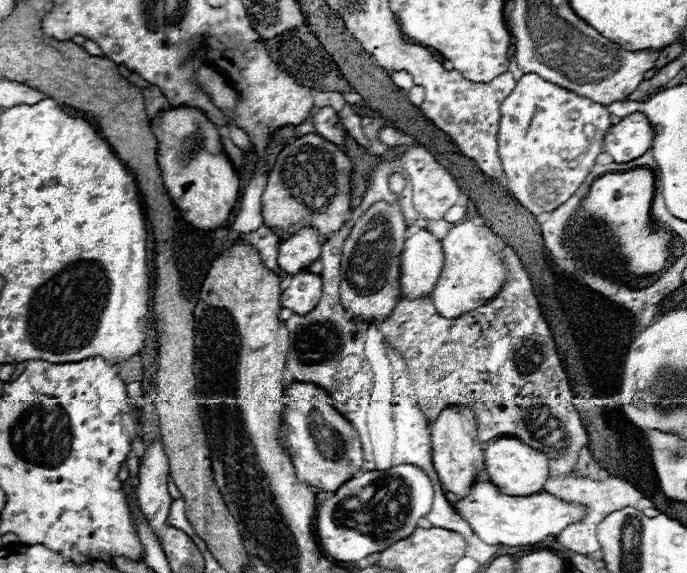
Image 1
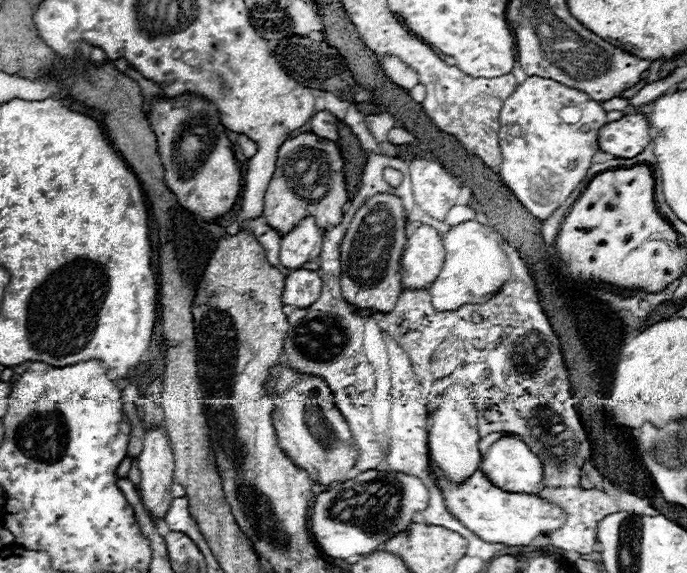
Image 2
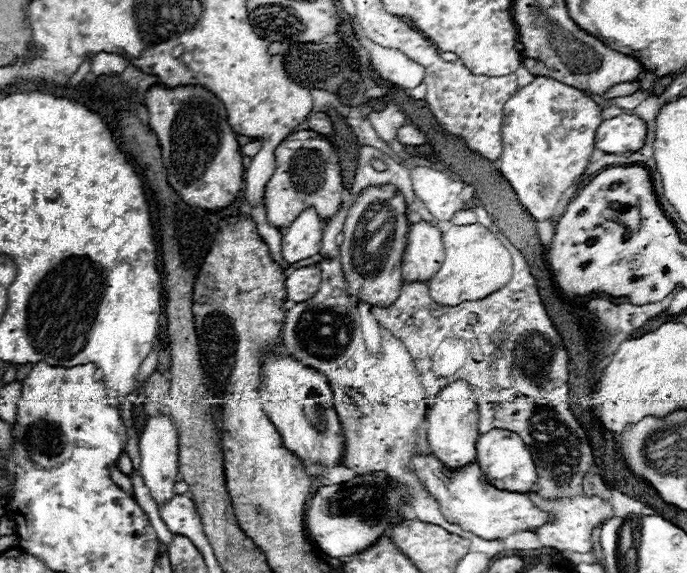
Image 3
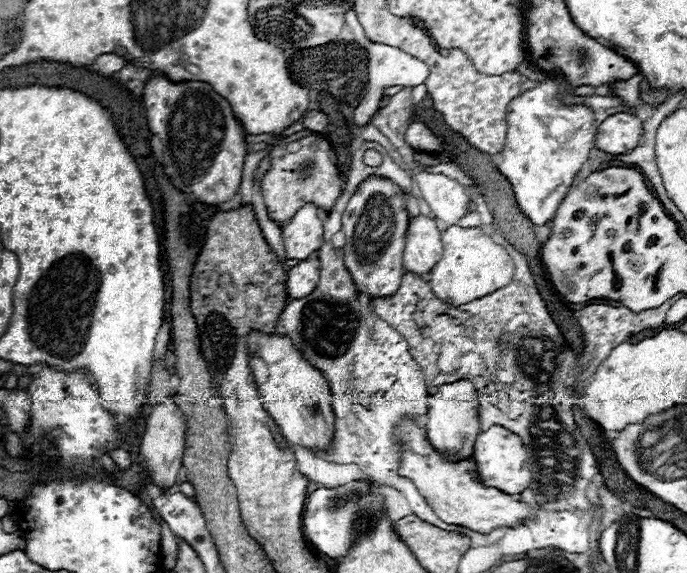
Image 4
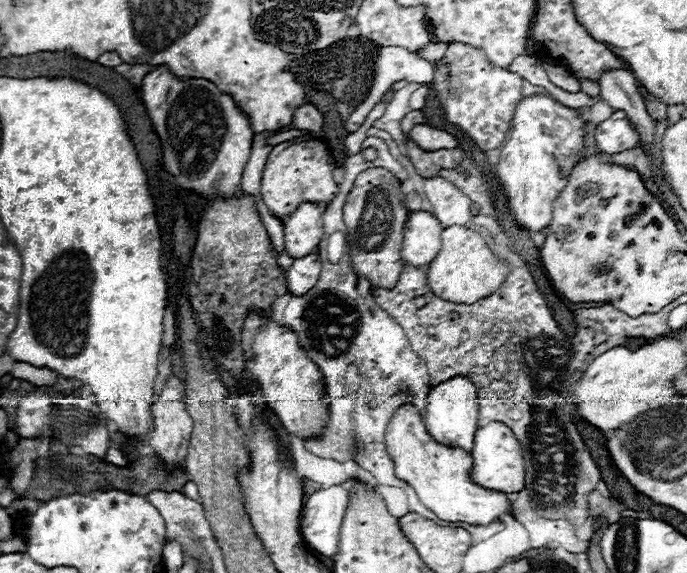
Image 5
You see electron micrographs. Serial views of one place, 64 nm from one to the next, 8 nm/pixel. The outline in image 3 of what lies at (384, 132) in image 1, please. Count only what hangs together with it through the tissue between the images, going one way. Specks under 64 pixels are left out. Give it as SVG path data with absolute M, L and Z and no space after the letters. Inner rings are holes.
M402 126L402 128L398 128L396 140L398 140L400 144L408 144L408 146L420 146L420 144L426 144L426 136L420 134L414 126Z

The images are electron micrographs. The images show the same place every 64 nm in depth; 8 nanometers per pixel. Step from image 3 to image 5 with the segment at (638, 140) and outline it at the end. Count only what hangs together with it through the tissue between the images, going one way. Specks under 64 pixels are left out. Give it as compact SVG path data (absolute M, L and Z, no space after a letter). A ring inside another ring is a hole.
M618 110L596 126L596 146L606 154L620 154L638 144L638 132L626 112Z

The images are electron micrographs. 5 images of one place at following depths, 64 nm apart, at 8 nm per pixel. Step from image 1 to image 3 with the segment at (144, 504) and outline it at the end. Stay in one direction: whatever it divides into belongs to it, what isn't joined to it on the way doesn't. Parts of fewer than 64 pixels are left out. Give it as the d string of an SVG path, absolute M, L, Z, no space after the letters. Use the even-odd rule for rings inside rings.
M154 416L148 420L140 436L140 456L140 474L150 490L152 500L156 504L166 504L174 496L172 486L178 476L178 432L168 416Z

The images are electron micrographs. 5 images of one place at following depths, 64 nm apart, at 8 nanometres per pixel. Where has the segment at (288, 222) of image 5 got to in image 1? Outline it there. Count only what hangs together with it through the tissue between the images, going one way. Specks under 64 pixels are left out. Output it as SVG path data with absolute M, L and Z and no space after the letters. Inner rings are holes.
M302 228L302 232L296 232L280 244L278 266L284 274L294 276L320 258L320 248L322 238L318 236L318 232L314 228Z

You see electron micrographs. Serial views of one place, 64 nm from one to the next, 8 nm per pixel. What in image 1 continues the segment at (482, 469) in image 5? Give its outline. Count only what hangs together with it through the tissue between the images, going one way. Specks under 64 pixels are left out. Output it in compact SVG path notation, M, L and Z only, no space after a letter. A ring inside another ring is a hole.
M502 436L494 438L484 446L486 474L494 486L498 486L508 496L532 496L538 494L548 480L548 458L544 452L522 444L518 438Z

